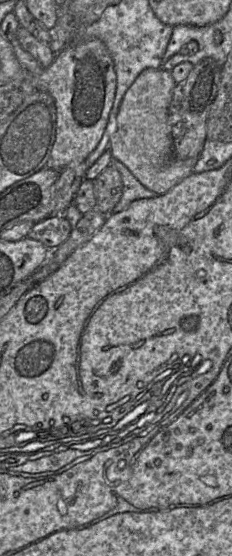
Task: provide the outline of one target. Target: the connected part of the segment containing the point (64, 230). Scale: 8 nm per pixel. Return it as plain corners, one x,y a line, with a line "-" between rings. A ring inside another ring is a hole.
53,214
35,223
27,237
40,241
49,250
55,250
67,240
71,230
71,224
65,216

